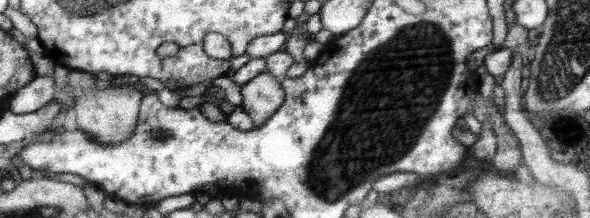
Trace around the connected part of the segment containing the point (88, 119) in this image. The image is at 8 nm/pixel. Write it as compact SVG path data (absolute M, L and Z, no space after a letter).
M111 84L103 90L91 88L75 97L73 108L76 111L78 129L95 137L99 144L119 144L127 142L139 126L141 91L115 88Z

